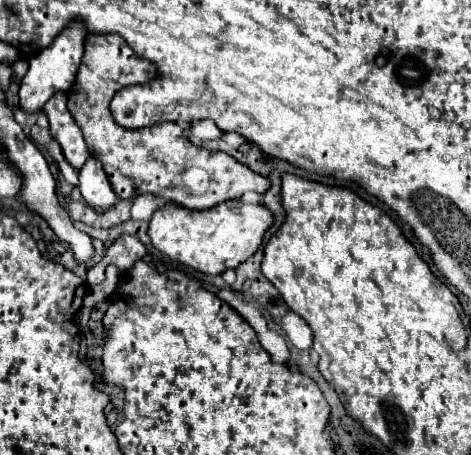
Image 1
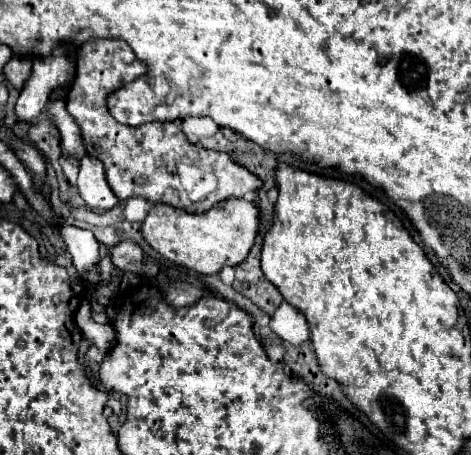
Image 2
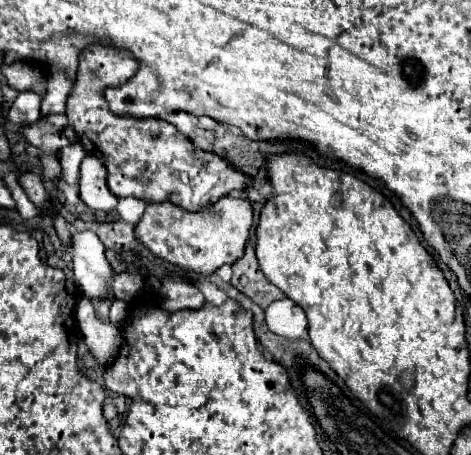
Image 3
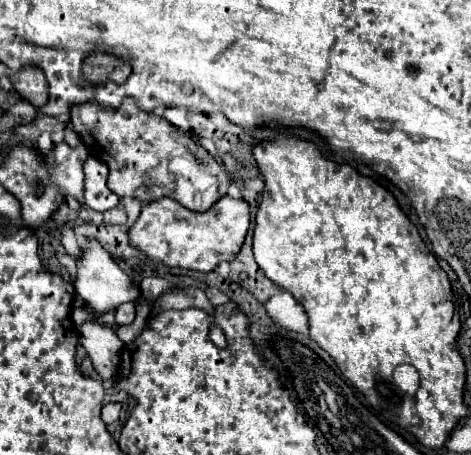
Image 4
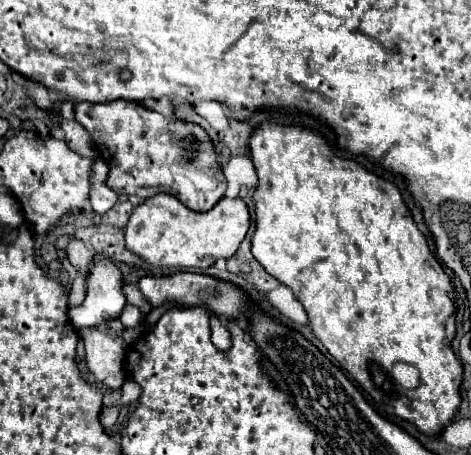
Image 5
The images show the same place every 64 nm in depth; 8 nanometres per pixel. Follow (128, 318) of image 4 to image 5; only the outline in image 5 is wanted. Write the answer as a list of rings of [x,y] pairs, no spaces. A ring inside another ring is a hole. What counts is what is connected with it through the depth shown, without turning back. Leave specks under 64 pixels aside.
[[[126,306],[124,312],[120,314],[120,322],[122,322],[126,328],[130,328],[130,326],[138,326],[138,324],[142,322],[142,314],[140,314],[140,310],[138,310],[137,307]]]

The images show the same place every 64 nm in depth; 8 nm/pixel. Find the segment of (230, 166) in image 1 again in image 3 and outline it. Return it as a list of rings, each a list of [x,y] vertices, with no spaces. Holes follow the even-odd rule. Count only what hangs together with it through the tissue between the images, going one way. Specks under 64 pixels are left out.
[[[92,44],[80,52],[78,78],[66,102],[66,116],[76,130],[86,154],[98,156],[108,170],[108,188],[118,198],[140,198],[152,202],[172,202],[188,212],[200,212],[232,190],[246,192],[252,180],[228,164],[224,158],[198,150],[176,126],[166,120],[132,120],[110,114],[104,90],[122,86],[134,72],[138,62],[130,52],[112,46]]]

